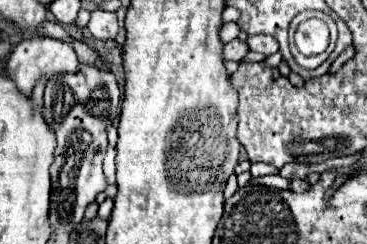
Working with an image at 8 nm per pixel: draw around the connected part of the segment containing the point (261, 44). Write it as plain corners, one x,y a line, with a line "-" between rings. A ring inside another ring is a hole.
258,34
258,36
248,36
246,40
248,48
252,52
262,52
262,54
274,54
278,52
278,42
272,38
272,36
266,36
266,34

